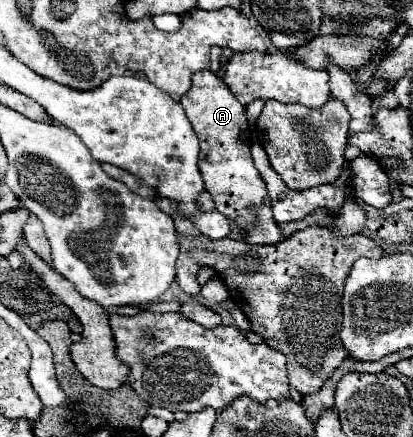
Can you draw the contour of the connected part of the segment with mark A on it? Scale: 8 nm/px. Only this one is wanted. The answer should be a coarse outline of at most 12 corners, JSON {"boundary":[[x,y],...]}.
{"boundary":[[212,71],[180,105],[198,169],[244,241],[280,243],[244,105]]}

